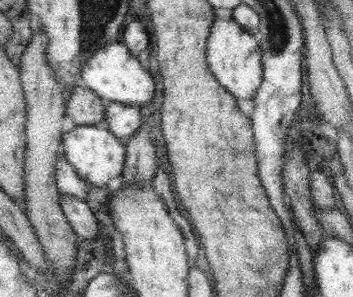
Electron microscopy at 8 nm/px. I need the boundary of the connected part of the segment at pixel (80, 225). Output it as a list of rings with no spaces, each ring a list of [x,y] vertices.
[[[59,193],[59,206],[71,230],[79,238],[91,240],[99,236],[97,221],[85,201]]]

